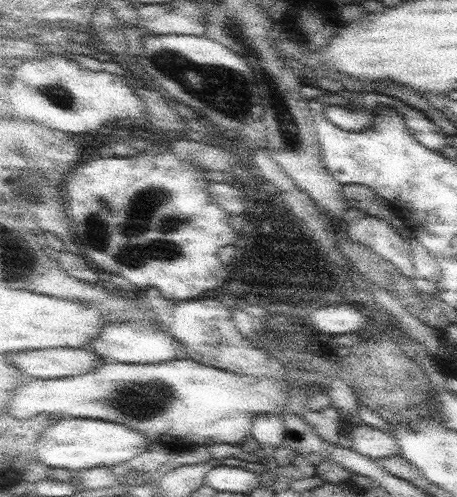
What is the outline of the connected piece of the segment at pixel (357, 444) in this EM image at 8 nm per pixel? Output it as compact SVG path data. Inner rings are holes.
M358 426L352 434L352 448L372 459L388 458L399 454L400 446L398 440L393 436L372 428L372 426Z

